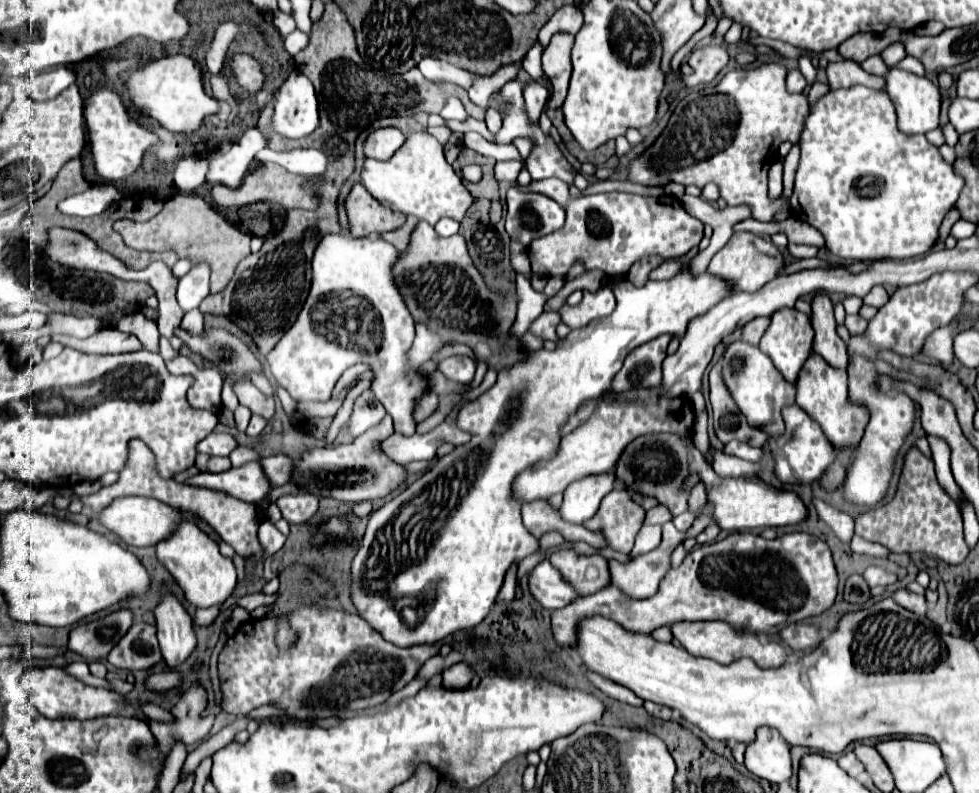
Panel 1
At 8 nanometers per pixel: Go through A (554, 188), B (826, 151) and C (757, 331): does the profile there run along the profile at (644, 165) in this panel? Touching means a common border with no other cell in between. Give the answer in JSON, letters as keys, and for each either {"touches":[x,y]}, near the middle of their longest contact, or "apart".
{"A":"apart","B":{"touches":[803,124]},"C":"apart"}

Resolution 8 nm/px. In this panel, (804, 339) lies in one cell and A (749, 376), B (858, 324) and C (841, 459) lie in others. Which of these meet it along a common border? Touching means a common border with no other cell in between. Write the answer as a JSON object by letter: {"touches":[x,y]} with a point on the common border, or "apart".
{"A":{"touches":[774,366]},"B":"apart","C":{"touches":[802,368]}}

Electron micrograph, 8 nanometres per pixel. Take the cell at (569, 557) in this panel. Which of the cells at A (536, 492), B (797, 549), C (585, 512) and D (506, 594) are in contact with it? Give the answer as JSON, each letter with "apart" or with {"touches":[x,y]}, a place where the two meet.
{"A":"apart","B":{"touches":[595,591]},"C":"apart","D":"apart"}

